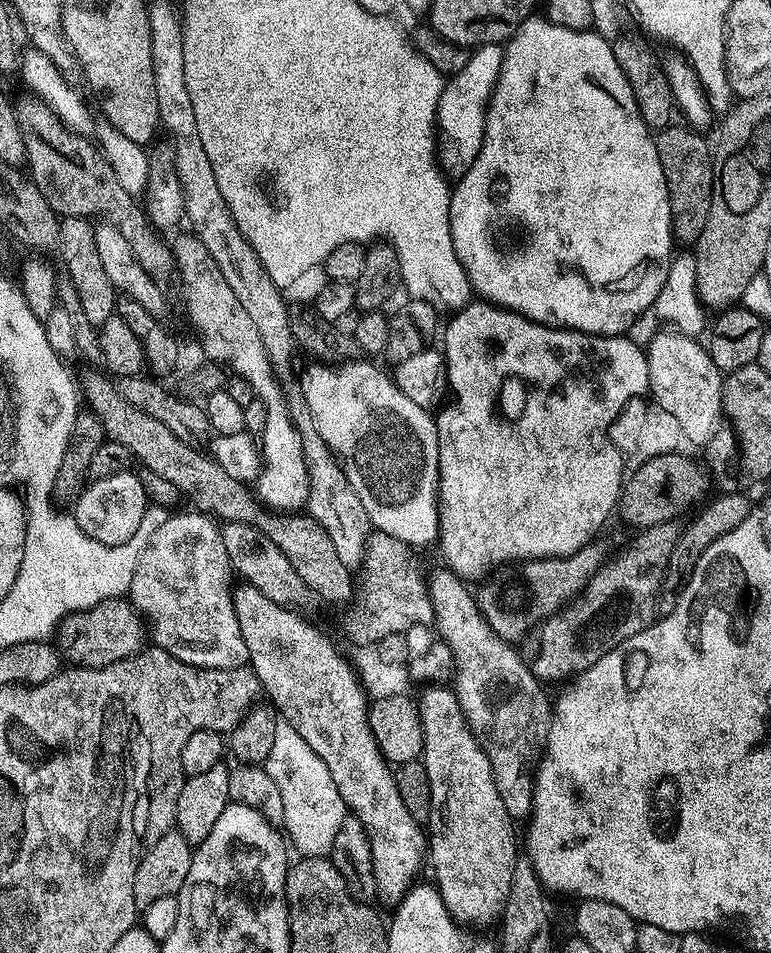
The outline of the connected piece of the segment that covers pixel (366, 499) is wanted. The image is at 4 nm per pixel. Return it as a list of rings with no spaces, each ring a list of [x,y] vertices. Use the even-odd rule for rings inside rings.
[[[353,358],[335,366],[328,362],[312,362],[316,364],[310,365],[300,380],[304,404],[320,435],[317,437],[333,457],[339,459],[373,529],[413,546],[435,545],[440,534],[440,447],[433,413],[410,402],[389,373],[387,376],[382,369],[367,362],[372,363],[364,358]]]

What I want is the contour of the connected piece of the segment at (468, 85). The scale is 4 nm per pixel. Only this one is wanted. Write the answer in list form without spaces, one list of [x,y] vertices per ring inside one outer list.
[[[484,44],[469,55],[466,66],[449,77],[444,85],[442,98],[439,99],[437,125],[439,133],[443,137],[445,135],[451,144],[443,143],[438,155],[441,168],[451,179],[458,180],[464,176],[480,152],[488,104],[500,80],[503,62],[504,50],[501,45]]]

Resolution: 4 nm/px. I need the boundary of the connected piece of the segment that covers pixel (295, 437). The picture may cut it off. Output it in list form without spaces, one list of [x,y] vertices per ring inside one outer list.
[[[282,384],[276,388],[276,396],[282,396],[280,404],[268,404],[268,400],[261,403],[267,416],[266,426],[260,435],[261,469],[254,481],[254,492],[257,499],[260,498],[270,508],[282,512],[301,511],[307,507],[311,492],[306,442],[292,422],[291,407]]]

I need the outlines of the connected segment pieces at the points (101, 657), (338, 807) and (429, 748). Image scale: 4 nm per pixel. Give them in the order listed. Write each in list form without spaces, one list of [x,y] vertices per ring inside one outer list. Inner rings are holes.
[[[128,598],[103,600],[87,612],[75,612],[60,624],[58,648],[73,665],[81,668],[101,668],[135,656],[145,647],[146,620]]]
[[[280,722],[274,730],[274,746],[262,767],[270,774],[270,778],[274,778],[278,794],[282,794],[282,828],[291,847],[295,851],[297,848],[301,857],[327,857],[334,846],[334,834],[338,834],[338,826],[342,826],[344,821],[346,809],[326,762],[322,762],[322,758],[318,758],[318,754],[306,746],[306,738],[302,738],[292,724]]]
[[[428,686],[421,696],[418,696],[418,707],[420,709],[420,725],[422,726],[422,734],[424,735],[424,751],[422,753],[422,763],[426,766],[426,774],[430,778],[430,798],[432,805],[430,806],[430,814],[426,821],[426,848],[430,853],[430,864],[432,860],[432,872],[436,875],[437,887],[440,889],[441,896],[445,900],[448,909],[455,917],[460,916],[494,916],[503,913],[504,904],[508,900],[510,894],[510,878],[514,874],[514,862],[518,859],[518,851],[516,852],[516,828],[512,816],[506,810],[506,806],[502,803],[502,794],[498,794],[498,786],[494,782],[494,770],[490,766],[490,758],[484,753],[484,747],[480,745],[480,739],[472,732],[471,725],[468,724],[467,718],[455,691],[448,686]]]

